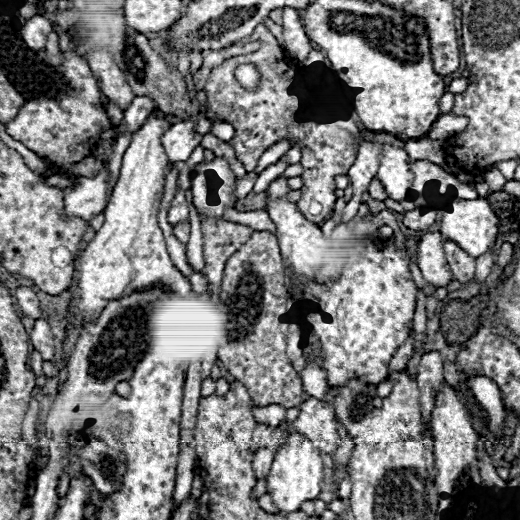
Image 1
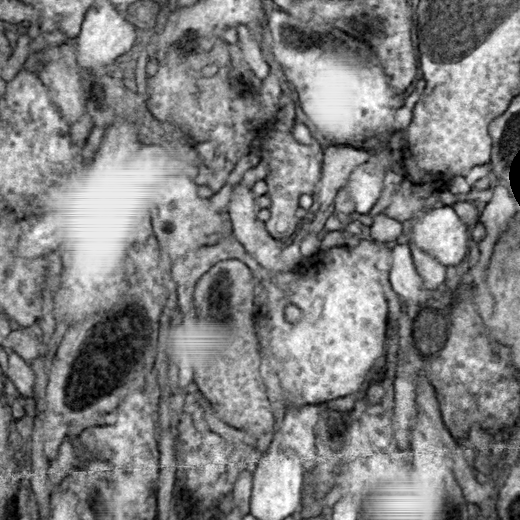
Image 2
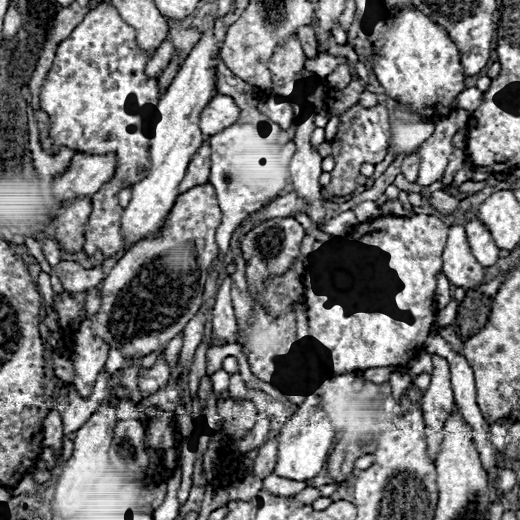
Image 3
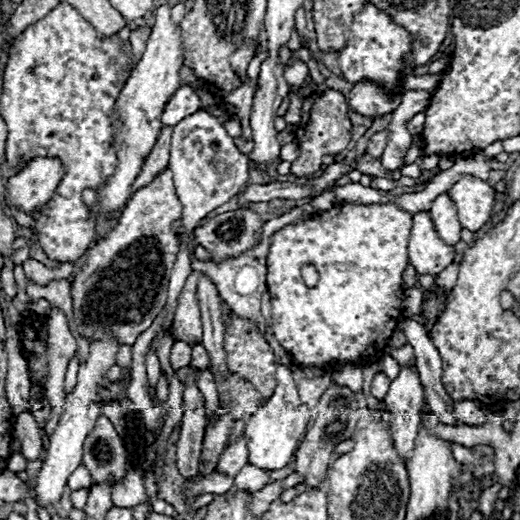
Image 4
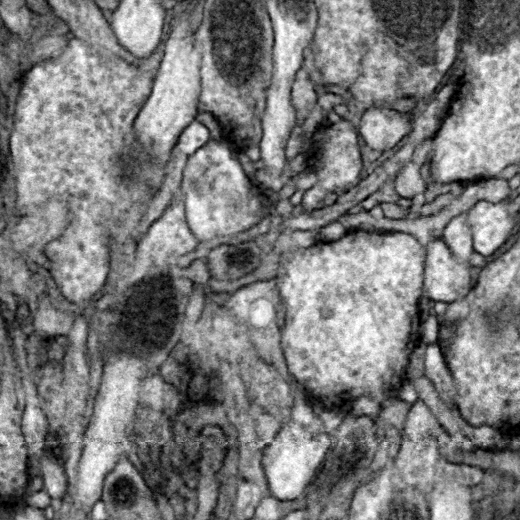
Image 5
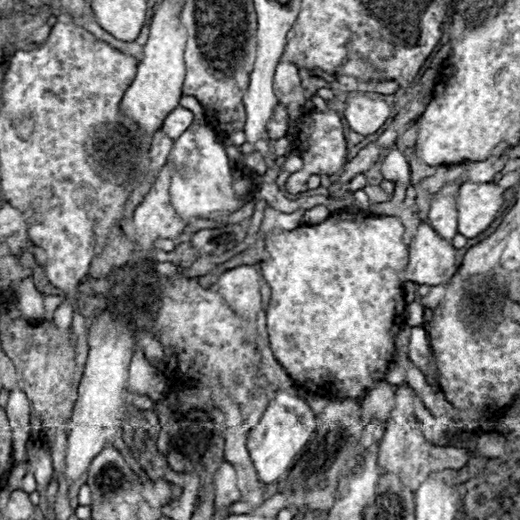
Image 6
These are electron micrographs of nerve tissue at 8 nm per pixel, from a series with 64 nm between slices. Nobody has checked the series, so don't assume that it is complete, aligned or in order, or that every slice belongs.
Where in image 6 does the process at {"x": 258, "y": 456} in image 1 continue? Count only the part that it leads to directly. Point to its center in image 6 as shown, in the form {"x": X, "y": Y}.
{"x": 226, "y": 482}

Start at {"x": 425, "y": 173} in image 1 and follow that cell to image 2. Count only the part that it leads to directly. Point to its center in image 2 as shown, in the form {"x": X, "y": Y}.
{"x": 403, "y": 209}

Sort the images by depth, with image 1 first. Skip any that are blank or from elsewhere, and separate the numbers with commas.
1, 2, 3, 4, 5, 6

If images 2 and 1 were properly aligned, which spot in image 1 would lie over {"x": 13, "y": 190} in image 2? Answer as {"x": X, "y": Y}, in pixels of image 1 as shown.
{"x": 49, "y": 157}

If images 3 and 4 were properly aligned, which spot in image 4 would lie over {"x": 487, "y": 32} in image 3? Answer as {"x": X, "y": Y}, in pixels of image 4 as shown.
{"x": 442, "y": 14}

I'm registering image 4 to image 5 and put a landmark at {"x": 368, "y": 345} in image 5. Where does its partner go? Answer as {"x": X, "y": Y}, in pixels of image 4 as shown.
{"x": 352, "y": 317}

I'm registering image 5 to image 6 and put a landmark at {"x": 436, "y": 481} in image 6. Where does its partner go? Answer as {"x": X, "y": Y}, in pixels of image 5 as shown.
{"x": 450, "y": 498}

